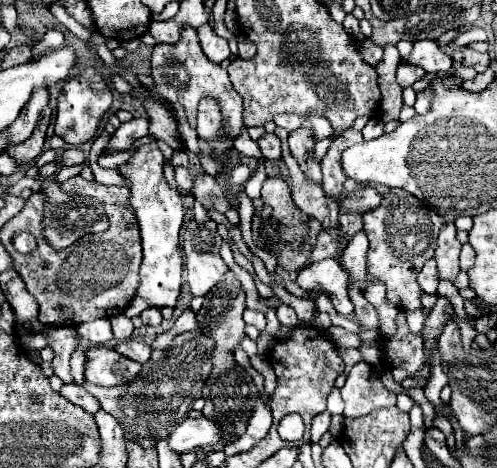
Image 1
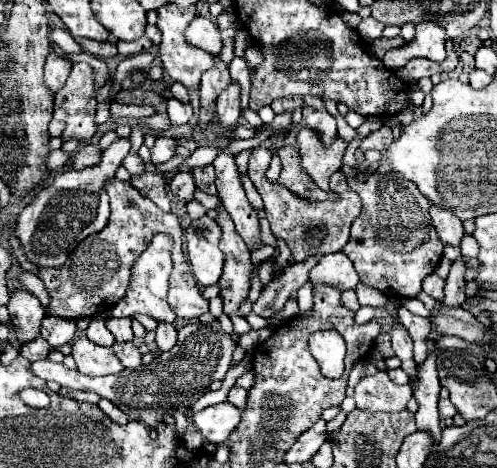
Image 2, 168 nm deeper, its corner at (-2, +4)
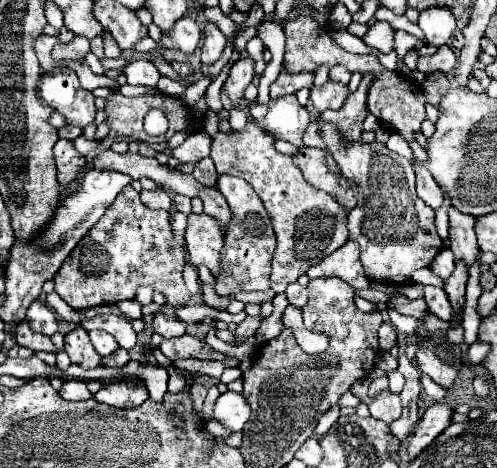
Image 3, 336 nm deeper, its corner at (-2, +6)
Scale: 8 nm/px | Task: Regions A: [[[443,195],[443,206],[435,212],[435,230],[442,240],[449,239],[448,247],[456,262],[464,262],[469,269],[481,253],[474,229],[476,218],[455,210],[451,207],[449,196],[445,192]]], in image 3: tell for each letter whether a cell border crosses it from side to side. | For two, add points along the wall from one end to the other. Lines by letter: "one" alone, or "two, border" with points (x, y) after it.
A: two, border (450, 206), (447, 209), (449, 238)

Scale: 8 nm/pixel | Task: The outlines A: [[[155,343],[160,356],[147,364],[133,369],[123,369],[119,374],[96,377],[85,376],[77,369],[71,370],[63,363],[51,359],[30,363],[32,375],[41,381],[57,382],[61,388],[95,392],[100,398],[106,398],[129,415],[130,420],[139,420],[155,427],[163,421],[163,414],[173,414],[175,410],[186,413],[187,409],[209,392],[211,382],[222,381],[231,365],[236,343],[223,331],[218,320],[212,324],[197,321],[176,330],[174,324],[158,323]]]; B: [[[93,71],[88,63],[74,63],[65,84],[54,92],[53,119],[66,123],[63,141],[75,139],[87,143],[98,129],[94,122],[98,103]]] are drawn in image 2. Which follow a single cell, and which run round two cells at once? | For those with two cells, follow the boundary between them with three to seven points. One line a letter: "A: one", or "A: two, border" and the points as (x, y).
A: two, border (178, 330), (175, 345), (161, 353)
B: one

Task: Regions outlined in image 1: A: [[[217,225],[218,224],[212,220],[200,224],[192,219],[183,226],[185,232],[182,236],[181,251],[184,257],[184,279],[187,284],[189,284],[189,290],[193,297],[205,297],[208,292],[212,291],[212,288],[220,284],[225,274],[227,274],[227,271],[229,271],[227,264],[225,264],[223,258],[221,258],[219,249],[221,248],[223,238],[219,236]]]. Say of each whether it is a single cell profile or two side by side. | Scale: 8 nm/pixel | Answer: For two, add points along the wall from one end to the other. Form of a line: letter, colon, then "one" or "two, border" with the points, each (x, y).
A: one

